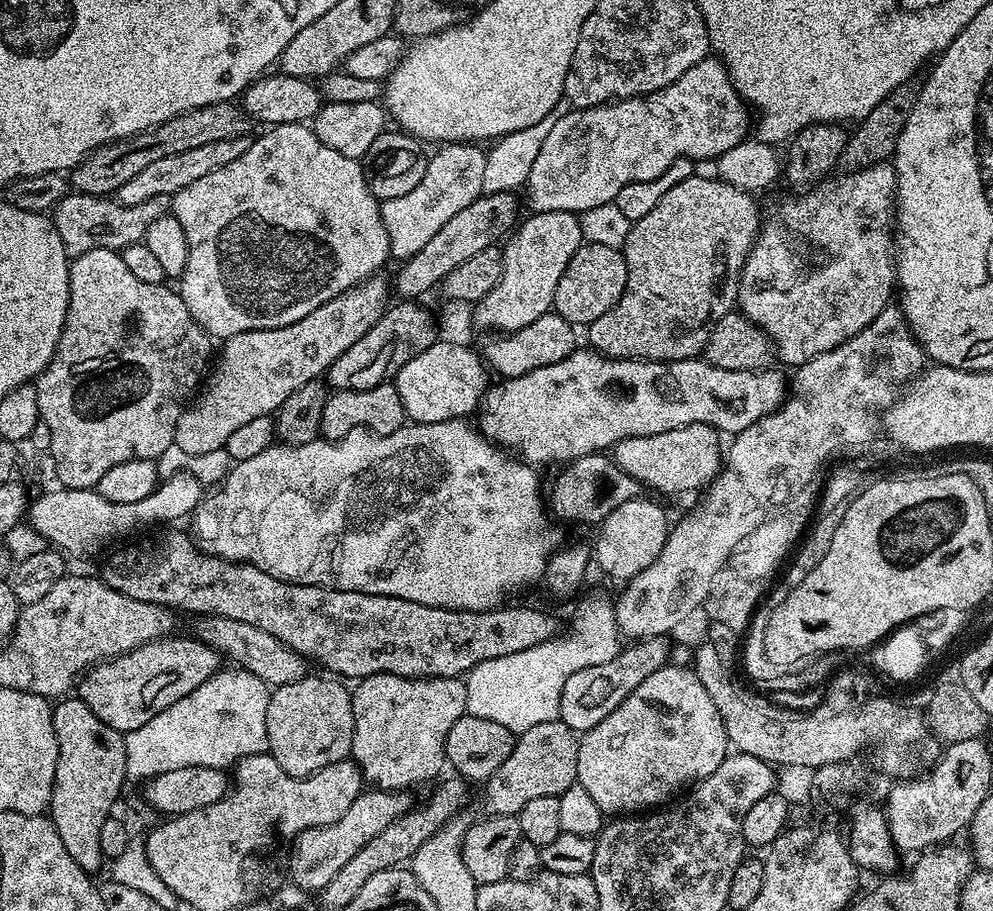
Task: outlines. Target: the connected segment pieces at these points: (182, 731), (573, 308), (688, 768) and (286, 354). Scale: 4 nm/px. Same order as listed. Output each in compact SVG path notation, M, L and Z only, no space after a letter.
M228 666L215 672L198 686L198 690L150 718L146 726L138 726L138 730L125 735L127 779L148 782L158 774L166 774L166 770L182 770L182 766L228 770L239 764L244 756L267 752L266 706L269 695L269 685L243 668Z
M585 242L580 245L574 258L570 258L562 278L558 278L558 290L554 290L552 307L557 314L566 318L566 322L570 322L573 326L587 326L593 324L598 318L602 318L602 314L606 314L606 310L610 310L616 305L618 298L622 298L622 290L626 290L626 262L623 251L610 246Z
M665 666L654 670L654 674L650 674L650 678L646 678L646 682L642 682L642 686L618 706L618 710L614 710L614 714L606 714L606 718L583 733L579 741L576 779L594 797L601 810L612 818L667 805L689 786L695 786L714 774L730 754L726 726L722 726L722 718L710 694L706 694L706 686L698 682L698 674L688 666Z
M377 274L367 278L362 283L356 284L354 288L318 306L305 318L299 319L297 323L292 323L288 327L244 331L242 334L227 337L223 341L224 346L217 364L215 361L195 398L179 416L175 424L173 445L187 456L208 454L220 449L239 427L246 426L246 423L252 422L255 418L272 416L280 408L282 402L298 390L298 387L325 375L334 359L344 354L350 346L354 346L355 342L366 334L370 326L374 326L374 322L381 317L381 314L387 311L390 284L389 281L387 284L382 277L383 275Z

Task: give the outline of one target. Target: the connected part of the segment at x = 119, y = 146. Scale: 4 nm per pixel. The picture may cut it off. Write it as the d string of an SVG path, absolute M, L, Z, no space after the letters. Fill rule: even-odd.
M223 100L210 106L202 106L190 110L181 116L170 118L170 122L162 122L162 126L152 128L137 136L125 140L115 140L113 144L104 144L96 148L85 160L73 168L70 173L70 184L76 192L84 192L88 196L115 194L122 182L130 182L134 174L138 174L150 162L158 162L170 154L182 154L186 150L194 150L206 142L222 142L222 138L249 135L254 121L239 103Z

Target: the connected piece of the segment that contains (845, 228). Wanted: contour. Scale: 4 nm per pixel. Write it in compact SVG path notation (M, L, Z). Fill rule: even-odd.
M891 163L872 164L868 168L857 168L843 173L845 176L833 175L831 178L821 179L820 183L807 189L803 194L796 194L793 200L784 200L772 213L763 217L760 231L756 233L756 245L752 247L752 252L746 258L744 269L740 275L740 298L738 308L744 317L756 324L769 337L774 345L775 355L778 360L791 366L799 366L810 362L810 358L818 358L818 354L826 354L842 342L854 338L882 310L889 307L891 298L894 296L896 283L896 258L894 251L894 209L896 207L896 169Z

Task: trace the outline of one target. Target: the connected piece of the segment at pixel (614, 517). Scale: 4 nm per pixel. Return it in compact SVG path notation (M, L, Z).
M644 499L622 502L622 506L618 506L618 510L610 510L608 517L598 526L597 532L600 533L596 536L596 548L594 544L594 564L612 580L627 582L634 579L662 554L670 519L668 520L662 505Z

